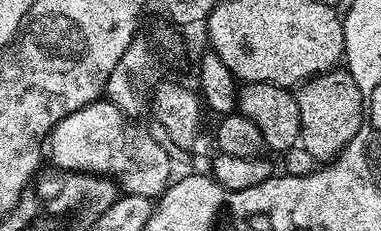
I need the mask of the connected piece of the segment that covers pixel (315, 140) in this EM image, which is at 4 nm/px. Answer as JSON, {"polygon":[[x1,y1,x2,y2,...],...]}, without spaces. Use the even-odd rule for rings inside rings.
{"polygon":[[345,67,330,69,319,77,297,86,296,96,300,107,300,144,317,163,329,163,348,147,348,143,360,131,364,106,362,92,356,87,356,79]]}

